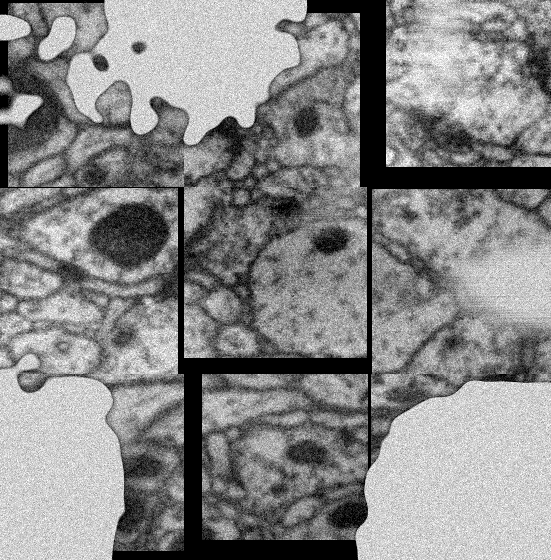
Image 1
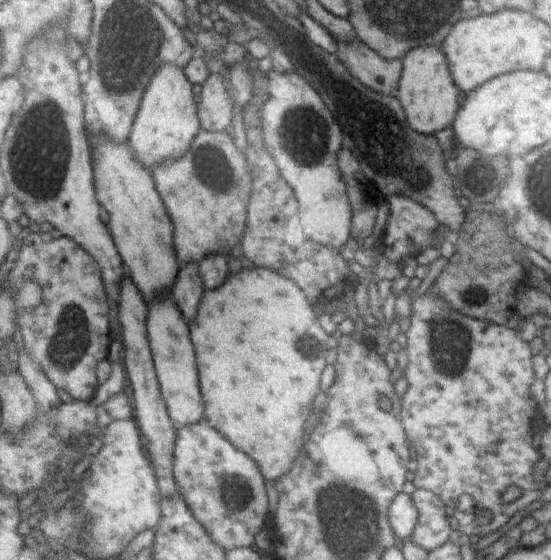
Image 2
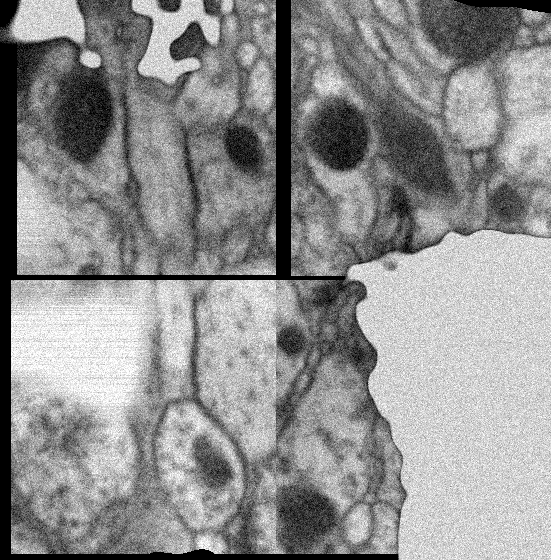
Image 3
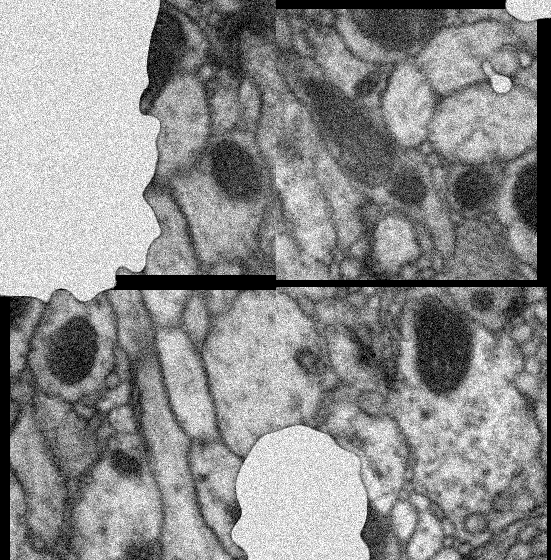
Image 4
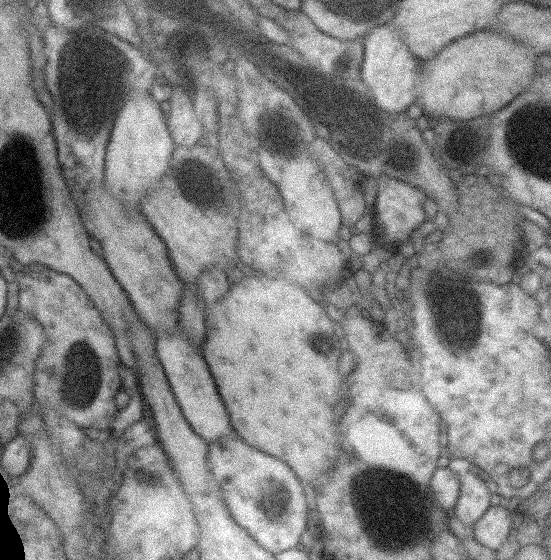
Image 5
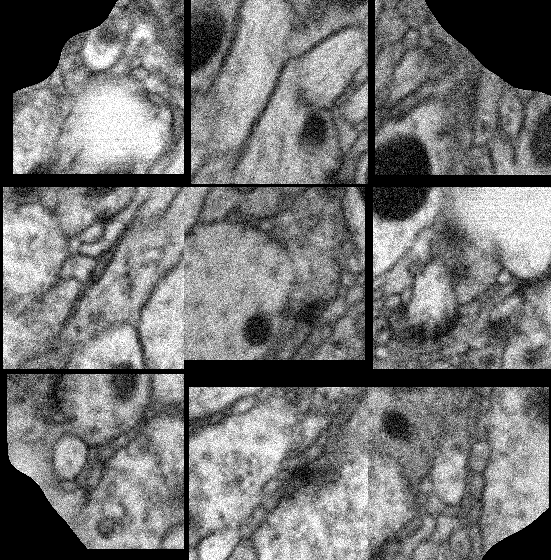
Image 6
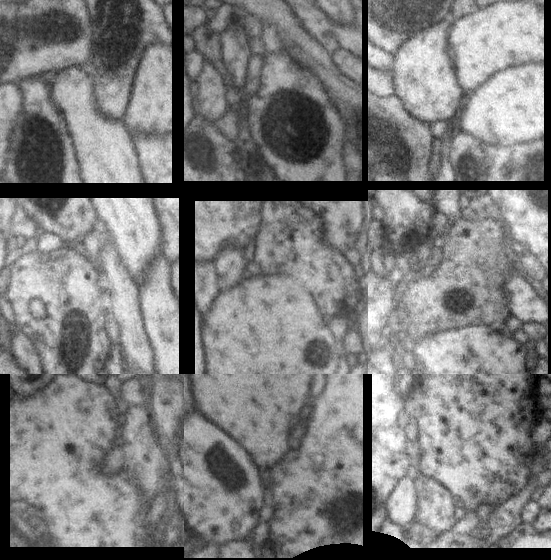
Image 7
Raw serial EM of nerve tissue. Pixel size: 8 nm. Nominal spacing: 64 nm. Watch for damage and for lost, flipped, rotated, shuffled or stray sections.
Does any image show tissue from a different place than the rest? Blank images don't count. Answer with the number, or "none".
none

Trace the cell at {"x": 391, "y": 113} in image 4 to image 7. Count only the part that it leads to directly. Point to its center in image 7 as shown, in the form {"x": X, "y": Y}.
{"x": 425, "y": 78}

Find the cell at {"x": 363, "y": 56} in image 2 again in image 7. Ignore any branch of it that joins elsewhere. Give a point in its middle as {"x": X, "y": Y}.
{"x": 375, "y": 81}

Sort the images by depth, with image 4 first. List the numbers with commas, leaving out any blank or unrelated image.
4, 5, 2, 3, 7, 6, 1

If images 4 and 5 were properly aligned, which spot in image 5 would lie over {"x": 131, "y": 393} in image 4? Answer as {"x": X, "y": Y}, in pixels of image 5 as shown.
{"x": 142, "y": 409}

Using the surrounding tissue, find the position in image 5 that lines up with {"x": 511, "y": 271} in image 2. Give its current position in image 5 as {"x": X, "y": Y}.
{"x": 506, "y": 230}

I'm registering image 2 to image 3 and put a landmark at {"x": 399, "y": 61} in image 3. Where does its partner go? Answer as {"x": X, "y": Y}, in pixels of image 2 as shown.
{"x": 351, "y": 52}

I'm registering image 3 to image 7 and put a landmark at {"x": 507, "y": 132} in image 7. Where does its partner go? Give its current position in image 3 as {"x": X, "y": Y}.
{"x": 547, "y": 171}

